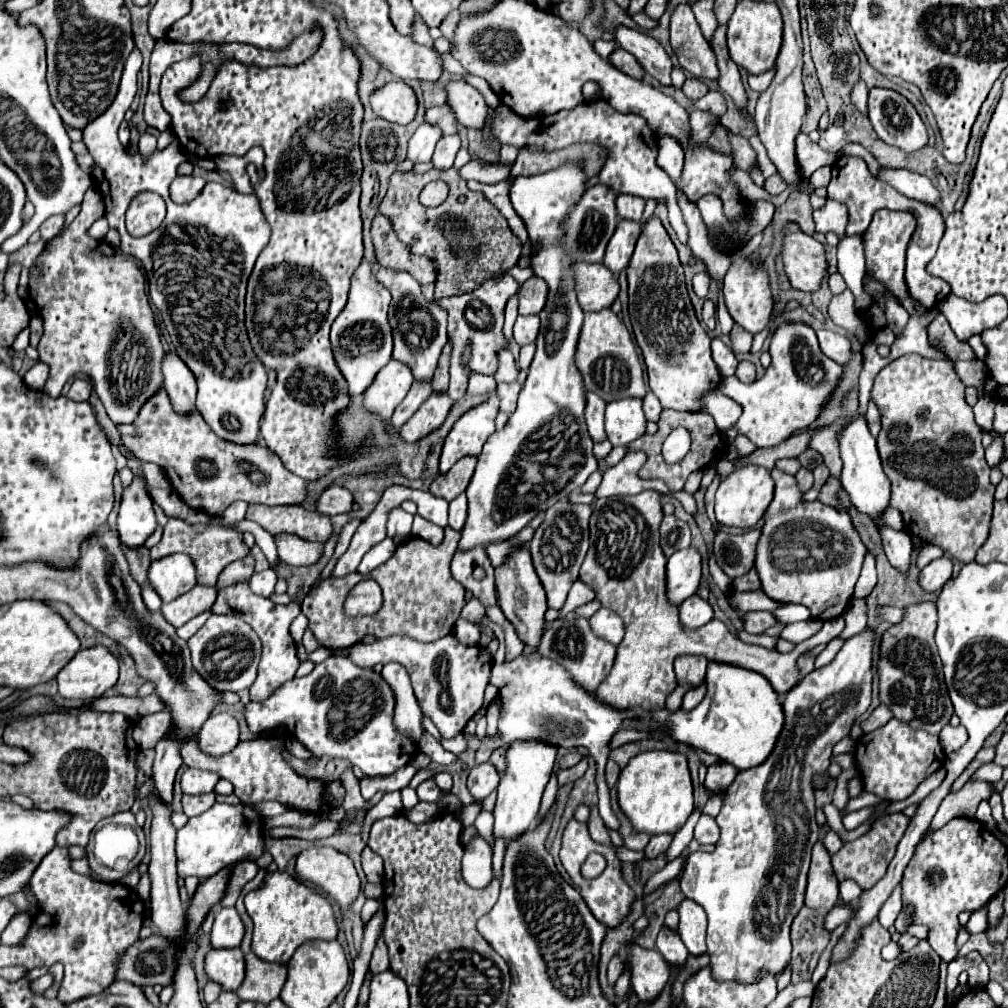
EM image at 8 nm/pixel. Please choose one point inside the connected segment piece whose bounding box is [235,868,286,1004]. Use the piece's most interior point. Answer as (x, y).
(263, 982)

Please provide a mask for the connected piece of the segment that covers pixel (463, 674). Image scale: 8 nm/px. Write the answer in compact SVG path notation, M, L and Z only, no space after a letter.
M398 634L378 639L372 644L358 643L352 647L348 657L362 668L373 668L379 663L402 664L412 678L412 688L424 716L434 722L442 738L458 736L464 730L466 722L482 708L484 688L488 684L492 668L492 658L482 646L468 648L460 644L452 634L430 644L422 644L406 635Z

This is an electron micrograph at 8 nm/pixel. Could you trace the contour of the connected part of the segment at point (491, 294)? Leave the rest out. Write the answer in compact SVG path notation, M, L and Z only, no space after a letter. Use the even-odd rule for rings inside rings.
M498 276L492 280L486 280L478 290L460 294L454 298L440 298L434 300L438 306L442 306L448 312L448 338L452 344L452 358L450 358L450 388L448 394L456 402L464 396L466 386L468 386L468 374L460 364L460 354L464 350L464 344L470 340L472 342L472 358L470 358L470 368L482 374L494 374L498 368L498 352L500 348L508 348L504 336L502 336L502 324L504 324L504 306L508 298L518 290L518 282L510 276Z

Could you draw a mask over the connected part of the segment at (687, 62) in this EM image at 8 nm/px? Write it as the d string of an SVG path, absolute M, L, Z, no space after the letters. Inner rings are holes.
M678 4L672 16L670 16L670 42L672 50L680 60L680 66L694 74L696 78L718 78L716 68L716 56L702 36L702 30L692 14L688 10L688 4Z

